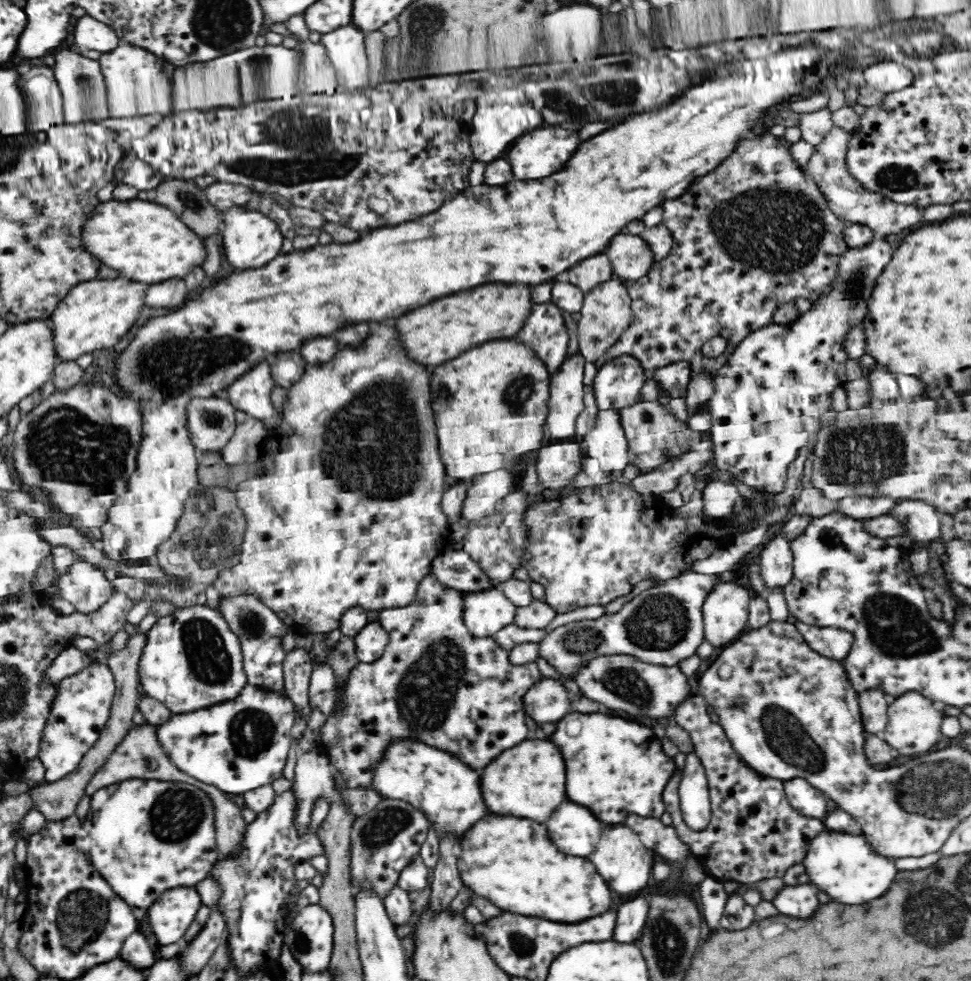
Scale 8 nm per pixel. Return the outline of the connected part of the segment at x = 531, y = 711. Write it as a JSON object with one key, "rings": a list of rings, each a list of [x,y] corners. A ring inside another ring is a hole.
{"rings":[[[551,675],[531,686],[523,696],[522,708],[537,726],[560,722],[570,712],[568,694],[562,683]]]}

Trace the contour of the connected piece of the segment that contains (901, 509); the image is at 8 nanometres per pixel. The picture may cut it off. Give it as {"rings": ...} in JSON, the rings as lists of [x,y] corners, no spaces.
{"rings":[[[903,500],[894,506],[893,518],[898,518],[911,536],[920,542],[929,543],[941,532],[941,513],[935,506],[923,500]]]}

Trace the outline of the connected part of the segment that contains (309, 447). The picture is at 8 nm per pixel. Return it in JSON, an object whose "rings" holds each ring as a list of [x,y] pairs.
{"rings":[[[378,322],[376,326],[372,326],[368,338],[364,338],[358,346],[346,346],[339,345],[337,351],[334,353],[333,357],[330,357],[330,360],[320,363],[319,365],[310,365],[307,364],[306,370],[298,383],[292,384],[288,387],[287,398],[283,403],[282,410],[279,413],[276,423],[272,428],[268,430],[268,434],[265,436],[264,440],[264,460],[261,464],[261,472],[254,478],[246,479],[240,484],[238,484],[237,490],[234,492],[237,500],[237,505],[239,510],[243,511],[243,516],[245,517],[245,533],[243,534],[243,543],[241,544],[241,555],[240,560],[237,565],[230,567],[227,571],[222,572],[218,575],[218,578],[214,580],[213,586],[218,590],[220,596],[222,595],[233,595],[233,594],[256,594],[262,602],[272,609],[276,615],[290,626],[291,629],[297,630],[298,632],[307,633],[307,634],[316,634],[317,632],[330,633],[336,628],[339,627],[340,619],[342,613],[345,610],[348,610],[352,607],[362,607],[366,610],[378,610],[381,611],[385,608],[404,608],[404,606],[412,604],[416,600],[418,585],[422,580],[424,575],[430,573],[430,564],[433,561],[433,558],[436,558],[440,552],[444,552],[445,536],[447,532],[447,525],[449,524],[445,513],[441,507],[441,498],[444,488],[444,476],[446,476],[446,467],[442,462],[440,453],[439,453],[439,440],[437,439],[437,430],[434,426],[434,410],[432,410],[432,394],[430,394],[430,372],[426,370],[424,364],[416,362],[416,360],[410,360],[408,358],[408,352],[404,350],[404,344],[400,340],[400,332],[398,332],[398,326],[394,324],[386,324],[386,322]]]}

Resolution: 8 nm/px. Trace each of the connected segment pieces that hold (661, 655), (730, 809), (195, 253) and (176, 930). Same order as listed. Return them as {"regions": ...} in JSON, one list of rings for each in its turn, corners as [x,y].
{"regions":[[[[690,570],[661,580],[626,602],[616,613],[604,613],[596,619],[583,619],[555,628],[539,642],[539,656],[550,663],[552,672],[560,672],[568,679],[572,679],[582,661],[604,653],[628,654],[646,663],[674,666],[682,658],[692,656],[705,639],[702,603],[709,588],[725,577]]],[[[692,694],[673,710],[675,724],[690,734],[695,756],[701,761],[709,783],[711,820],[708,828],[692,830],[683,819],[679,806],[680,770],[667,785],[663,799],[672,816],[672,826],[682,841],[690,845],[693,855],[706,874],[719,880],[734,879],[746,887],[772,876],[784,876],[796,862],[803,862],[811,840],[825,829],[822,819],[799,813],[784,796],[783,782],[755,771],[737,755],[726,737],[725,729],[714,724],[708,715],[706,699]]],[[[130,200],[130,202],[106,202],[98,208],[96,216],[84,230],[86,248],[98,256],[104,264],[120,270],[124,276],[138,282],[160,284],[172,278],[186,278],[194,268],[202,268],[208,256],[204,240],[166,206]]],[[[193,887],[173,888],[158,897],[148,910],[148,918],[160,947],[174,944],[184,936],[202,903]]]]}

